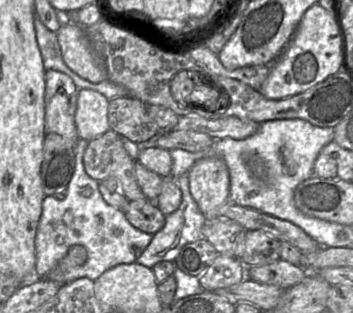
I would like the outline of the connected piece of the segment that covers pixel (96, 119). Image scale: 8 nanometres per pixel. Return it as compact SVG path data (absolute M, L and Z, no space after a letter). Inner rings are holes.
M91 89L78 92L75 125L79 139L91 141L110 129L108 120L109 100Z

